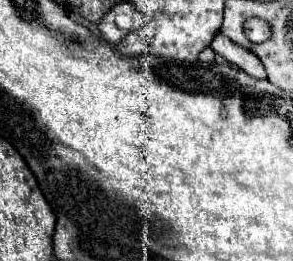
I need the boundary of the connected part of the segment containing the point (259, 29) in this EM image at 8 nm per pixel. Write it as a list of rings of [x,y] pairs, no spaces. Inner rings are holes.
[[[250,20],[248,32],[252,32],[250,36],[254,42],[264,42],[270,36],[270,28],[266,26],[266,22],[258,22],[258,20]]]

